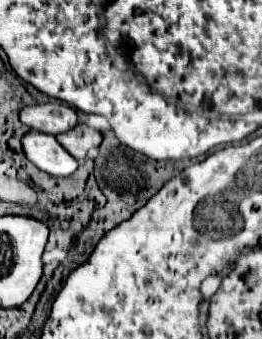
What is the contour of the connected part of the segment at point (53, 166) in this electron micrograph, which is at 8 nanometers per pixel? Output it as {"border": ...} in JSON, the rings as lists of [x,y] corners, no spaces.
{"border":[[[28,131],[22,137],[26,157],[40,169],[54,177],[68,177],[78,169],[78,161],[56,141],[54,135]]]}

